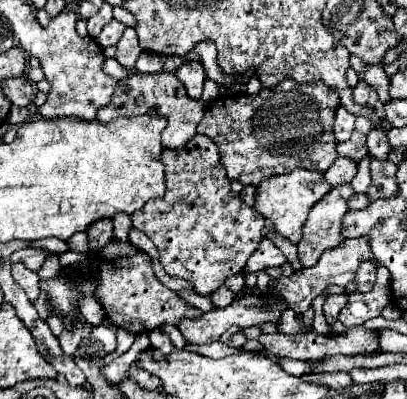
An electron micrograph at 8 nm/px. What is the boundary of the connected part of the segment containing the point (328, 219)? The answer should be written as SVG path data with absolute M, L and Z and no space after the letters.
M338 185L310 209L304 225L304 237L298 243L298 257L304 267L316 265L326 249L332 249L344 241L340 235L340 225L352 195L354 191L350 185Z

